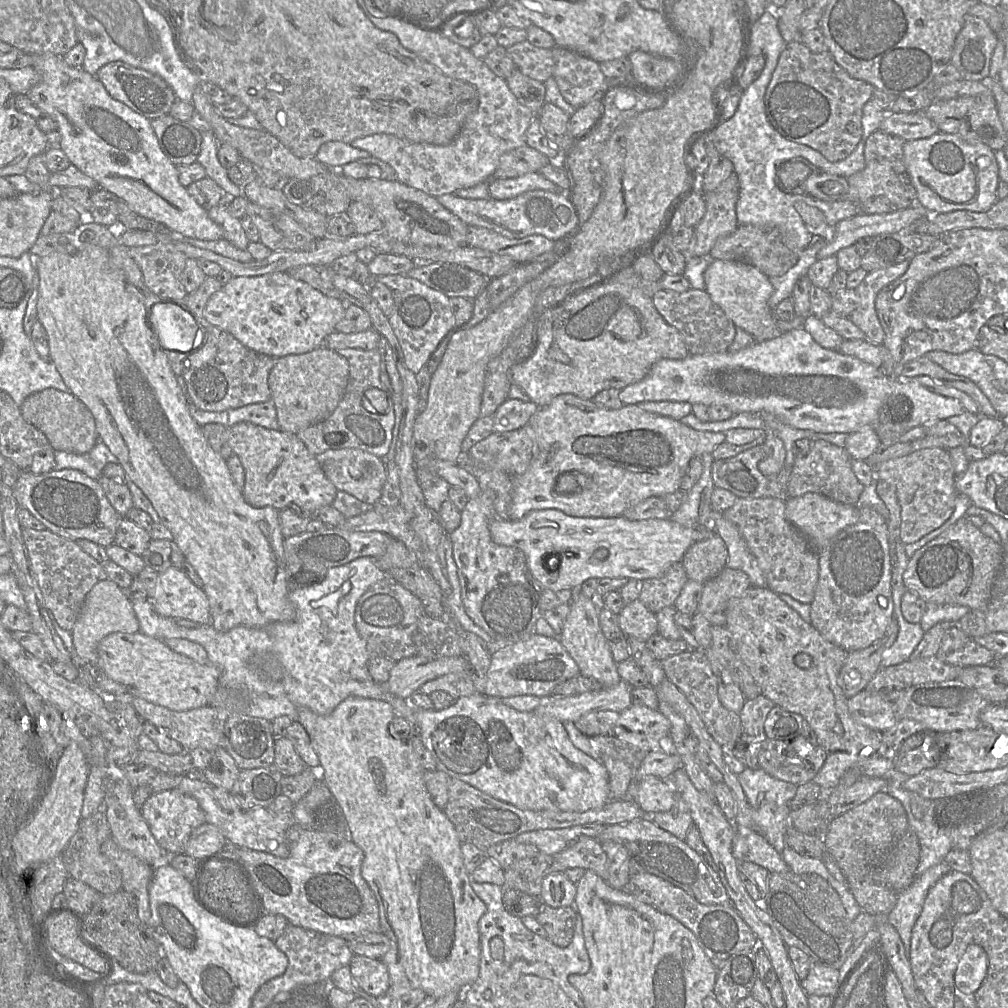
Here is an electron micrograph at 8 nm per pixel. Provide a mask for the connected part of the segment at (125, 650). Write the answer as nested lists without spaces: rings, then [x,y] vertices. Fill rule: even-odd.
[[[114,632],[97,648],[97,667],[110,679],[123,685],[132,697],[173,711],[188,711],[211,705],[219,687],[219,670],[212,664],[198,664],[172,651],[165,641],[142,632]]]

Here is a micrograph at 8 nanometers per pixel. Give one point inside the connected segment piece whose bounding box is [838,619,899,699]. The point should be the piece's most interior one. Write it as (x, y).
(860, 666)

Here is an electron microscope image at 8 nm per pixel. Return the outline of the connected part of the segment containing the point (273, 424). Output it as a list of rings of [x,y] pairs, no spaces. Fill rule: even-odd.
[[[272,399],[228,410],[228,426],[249,422],[267,429],[280,430],[275,403]]]

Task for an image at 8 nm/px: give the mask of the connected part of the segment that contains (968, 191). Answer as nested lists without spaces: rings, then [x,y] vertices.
[[[937,132],[927,138],[906,141],[903,154],[905,166],[916,189],[916,203],[930,214],[957,210],[986,212],[998,201],[999,167],[995,152],[986,144],[969,143],[957,135]]]

